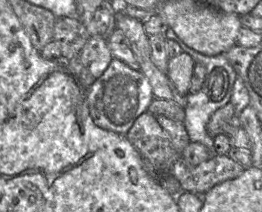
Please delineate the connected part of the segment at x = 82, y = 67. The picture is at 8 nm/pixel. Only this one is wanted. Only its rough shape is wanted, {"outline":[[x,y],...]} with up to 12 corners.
{"outline":[[94,36],[64,62],[87,89],[112,58],[107,38]]}

